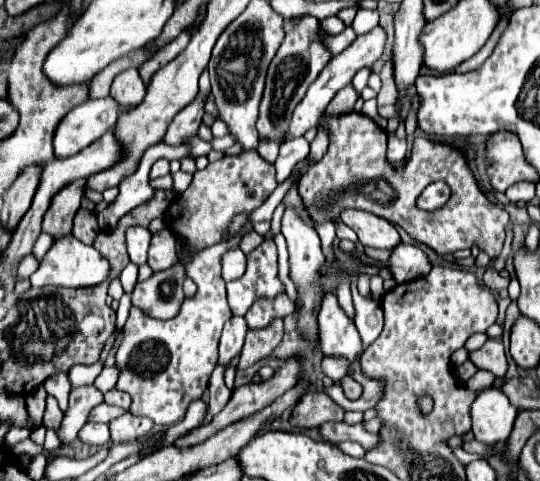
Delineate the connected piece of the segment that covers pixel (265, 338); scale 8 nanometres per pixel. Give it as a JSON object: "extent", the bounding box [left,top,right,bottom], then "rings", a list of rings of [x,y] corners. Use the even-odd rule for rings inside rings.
{"extent":[237,320,283,368],"rings":[[[273,320],[269,328],[247,330],[237,368],[249,368],[257,360],[267,358],[273,352],[273,348],[281,342],[281,338],[283,338],[283,320]]]}

